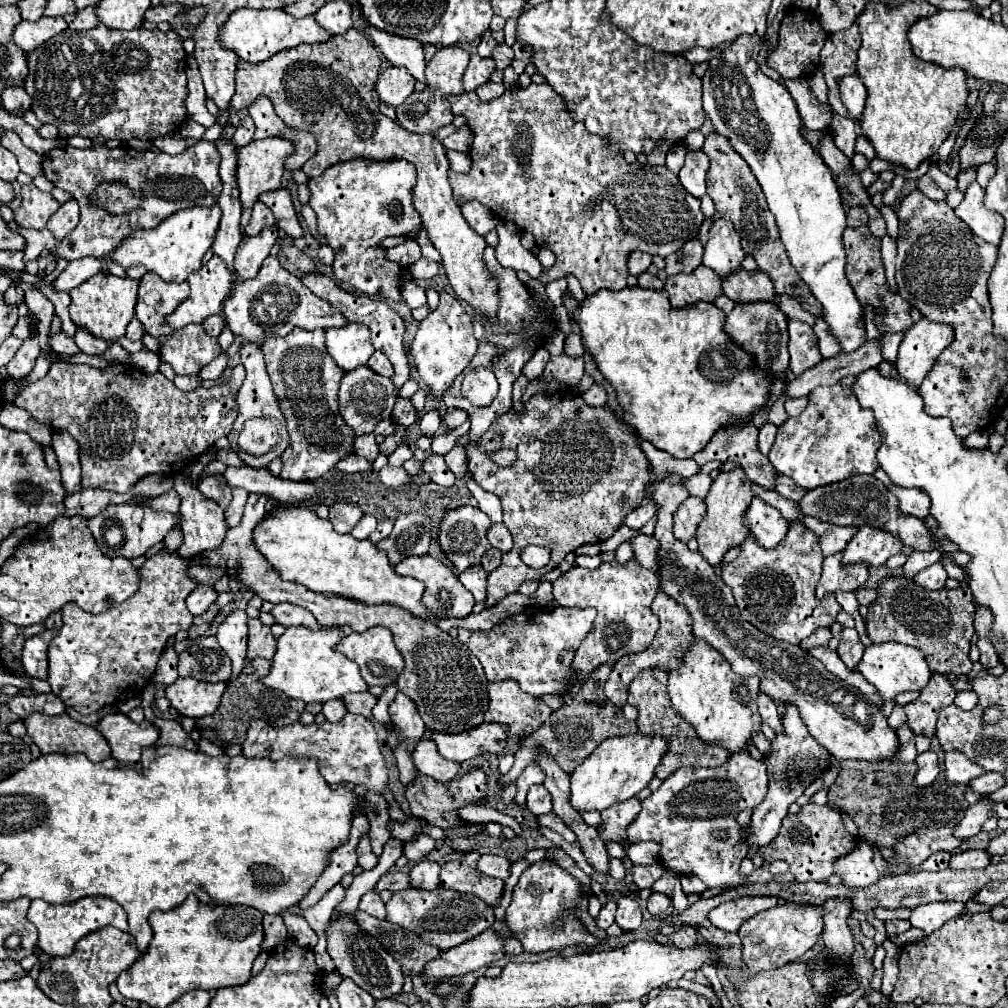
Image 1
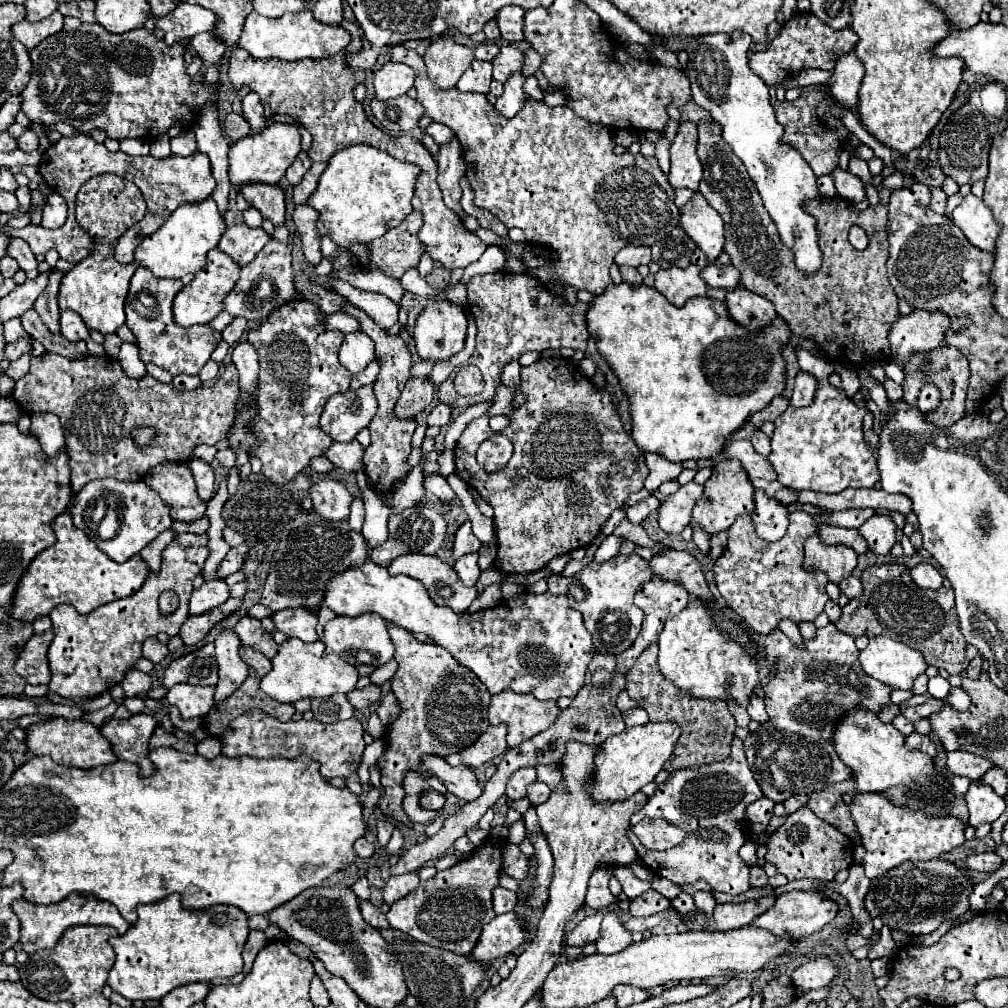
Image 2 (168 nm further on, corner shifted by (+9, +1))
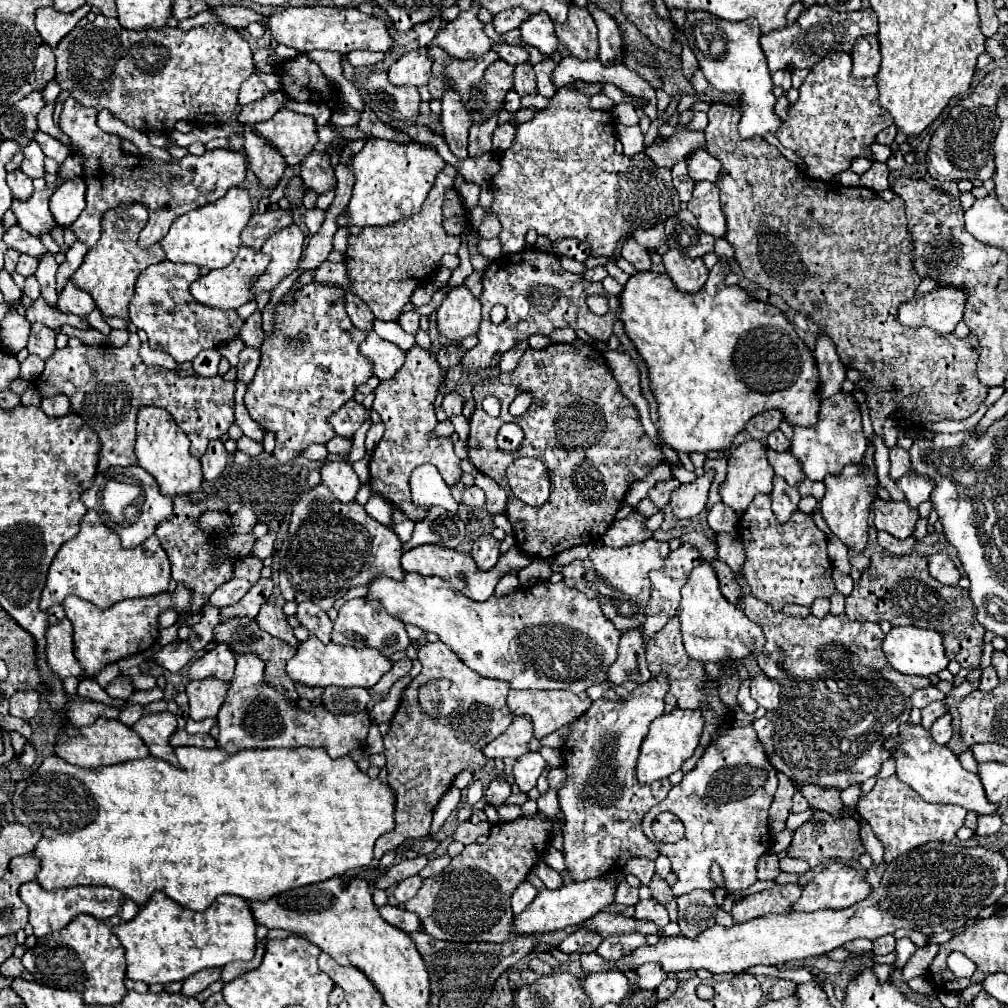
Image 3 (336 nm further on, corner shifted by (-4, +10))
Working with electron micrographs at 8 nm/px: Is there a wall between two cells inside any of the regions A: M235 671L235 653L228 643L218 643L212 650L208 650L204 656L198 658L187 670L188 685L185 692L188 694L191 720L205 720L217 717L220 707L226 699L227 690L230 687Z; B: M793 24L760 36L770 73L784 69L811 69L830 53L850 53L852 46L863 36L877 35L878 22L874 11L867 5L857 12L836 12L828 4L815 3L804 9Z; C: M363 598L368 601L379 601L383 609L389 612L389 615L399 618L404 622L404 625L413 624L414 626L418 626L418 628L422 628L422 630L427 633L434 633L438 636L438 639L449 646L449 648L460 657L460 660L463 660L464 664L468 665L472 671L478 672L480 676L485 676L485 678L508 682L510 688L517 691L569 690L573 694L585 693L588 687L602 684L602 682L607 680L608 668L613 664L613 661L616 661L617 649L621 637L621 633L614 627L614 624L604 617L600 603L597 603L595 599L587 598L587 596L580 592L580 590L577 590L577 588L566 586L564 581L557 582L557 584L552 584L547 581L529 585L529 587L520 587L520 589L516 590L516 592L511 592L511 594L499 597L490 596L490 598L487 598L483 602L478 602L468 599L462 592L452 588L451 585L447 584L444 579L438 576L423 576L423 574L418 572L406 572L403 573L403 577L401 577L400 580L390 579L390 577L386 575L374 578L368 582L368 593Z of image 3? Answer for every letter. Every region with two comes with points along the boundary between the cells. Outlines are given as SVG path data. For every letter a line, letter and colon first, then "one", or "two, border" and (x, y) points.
A: two, border (189, 681), (191, 679), (215, 677), (228, 682)
B: one
C: one

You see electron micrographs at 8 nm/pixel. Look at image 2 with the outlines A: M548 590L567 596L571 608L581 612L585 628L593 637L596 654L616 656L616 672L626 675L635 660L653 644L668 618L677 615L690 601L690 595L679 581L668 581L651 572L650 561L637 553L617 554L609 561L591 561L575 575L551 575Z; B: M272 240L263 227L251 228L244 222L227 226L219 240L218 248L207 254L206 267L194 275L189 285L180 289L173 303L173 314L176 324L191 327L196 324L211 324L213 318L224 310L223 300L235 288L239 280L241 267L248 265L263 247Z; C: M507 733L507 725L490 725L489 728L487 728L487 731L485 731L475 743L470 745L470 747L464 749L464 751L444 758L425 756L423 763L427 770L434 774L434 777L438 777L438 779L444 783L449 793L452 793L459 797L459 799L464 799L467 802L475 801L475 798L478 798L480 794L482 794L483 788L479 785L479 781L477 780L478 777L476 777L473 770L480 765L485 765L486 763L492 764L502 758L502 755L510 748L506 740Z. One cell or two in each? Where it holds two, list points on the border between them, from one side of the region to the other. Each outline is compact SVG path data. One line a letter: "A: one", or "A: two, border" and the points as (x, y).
A: two, border (653, 574), (637, 590), (633, 598), (643, 614), (638, 635), (627, 648), (615, 655)
B: two, border (218, 249), (228, 254), (241, 266)
C: two, border (443, 758), (452, 765), (464, 764), (472, 770)

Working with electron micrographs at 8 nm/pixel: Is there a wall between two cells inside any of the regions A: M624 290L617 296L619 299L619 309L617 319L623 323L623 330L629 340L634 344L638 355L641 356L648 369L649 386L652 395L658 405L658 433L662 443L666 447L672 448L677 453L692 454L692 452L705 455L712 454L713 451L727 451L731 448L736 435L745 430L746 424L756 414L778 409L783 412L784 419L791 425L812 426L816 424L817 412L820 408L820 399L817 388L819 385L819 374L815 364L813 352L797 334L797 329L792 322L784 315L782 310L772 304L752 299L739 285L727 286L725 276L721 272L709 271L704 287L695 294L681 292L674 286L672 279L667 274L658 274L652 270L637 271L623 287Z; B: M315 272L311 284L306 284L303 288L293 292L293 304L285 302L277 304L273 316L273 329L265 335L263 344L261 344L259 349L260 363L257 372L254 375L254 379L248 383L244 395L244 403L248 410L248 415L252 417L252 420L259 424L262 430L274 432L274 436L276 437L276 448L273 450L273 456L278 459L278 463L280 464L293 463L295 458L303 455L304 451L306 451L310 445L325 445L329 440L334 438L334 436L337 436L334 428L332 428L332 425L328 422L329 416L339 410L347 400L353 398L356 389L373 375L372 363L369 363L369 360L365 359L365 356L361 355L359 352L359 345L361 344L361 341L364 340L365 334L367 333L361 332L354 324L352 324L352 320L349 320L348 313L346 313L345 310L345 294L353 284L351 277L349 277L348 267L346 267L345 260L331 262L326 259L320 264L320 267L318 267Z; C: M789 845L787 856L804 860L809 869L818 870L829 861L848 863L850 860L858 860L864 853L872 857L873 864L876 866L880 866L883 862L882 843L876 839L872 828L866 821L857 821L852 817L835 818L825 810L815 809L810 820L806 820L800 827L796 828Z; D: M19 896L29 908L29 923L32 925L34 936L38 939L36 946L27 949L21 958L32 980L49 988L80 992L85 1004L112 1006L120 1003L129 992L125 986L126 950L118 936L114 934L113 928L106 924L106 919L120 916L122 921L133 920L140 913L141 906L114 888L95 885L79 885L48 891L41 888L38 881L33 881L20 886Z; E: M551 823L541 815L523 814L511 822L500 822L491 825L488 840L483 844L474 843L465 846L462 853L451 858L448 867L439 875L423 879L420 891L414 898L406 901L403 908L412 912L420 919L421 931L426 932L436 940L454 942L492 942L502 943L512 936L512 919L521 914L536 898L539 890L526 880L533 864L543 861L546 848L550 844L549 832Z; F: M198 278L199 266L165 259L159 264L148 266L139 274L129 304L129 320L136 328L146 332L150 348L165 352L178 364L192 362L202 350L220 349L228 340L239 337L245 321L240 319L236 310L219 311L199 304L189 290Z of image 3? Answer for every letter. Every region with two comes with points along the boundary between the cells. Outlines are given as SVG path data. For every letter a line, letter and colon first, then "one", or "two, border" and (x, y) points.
A: one
B: two, border (313, 281), (335, 283), (346, 290)
C: two, border (859, 821), (859, 839), (865, 852)
D: two, border (105, 919), (97, 918), (87, 913), (79, 913), (59, 931), (48, 933), (38, 939)
E: two, border (526, 880), (511, 893), (510, 907), (514, 916)
F: one

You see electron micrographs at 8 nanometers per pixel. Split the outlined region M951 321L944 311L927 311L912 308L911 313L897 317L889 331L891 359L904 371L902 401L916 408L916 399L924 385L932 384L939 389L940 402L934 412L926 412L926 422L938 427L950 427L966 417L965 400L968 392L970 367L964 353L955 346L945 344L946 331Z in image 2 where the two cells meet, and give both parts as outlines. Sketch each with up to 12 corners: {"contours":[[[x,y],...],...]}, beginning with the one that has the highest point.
{"contours":[[[912,308],[889,331],[891,359],[914,354],[945,343],[944,311]],[[942,343],[902,367],[902,401],[916,408],[924,385],[940,402],[926,422],[950,427],[966,417],[970,367]]]}

